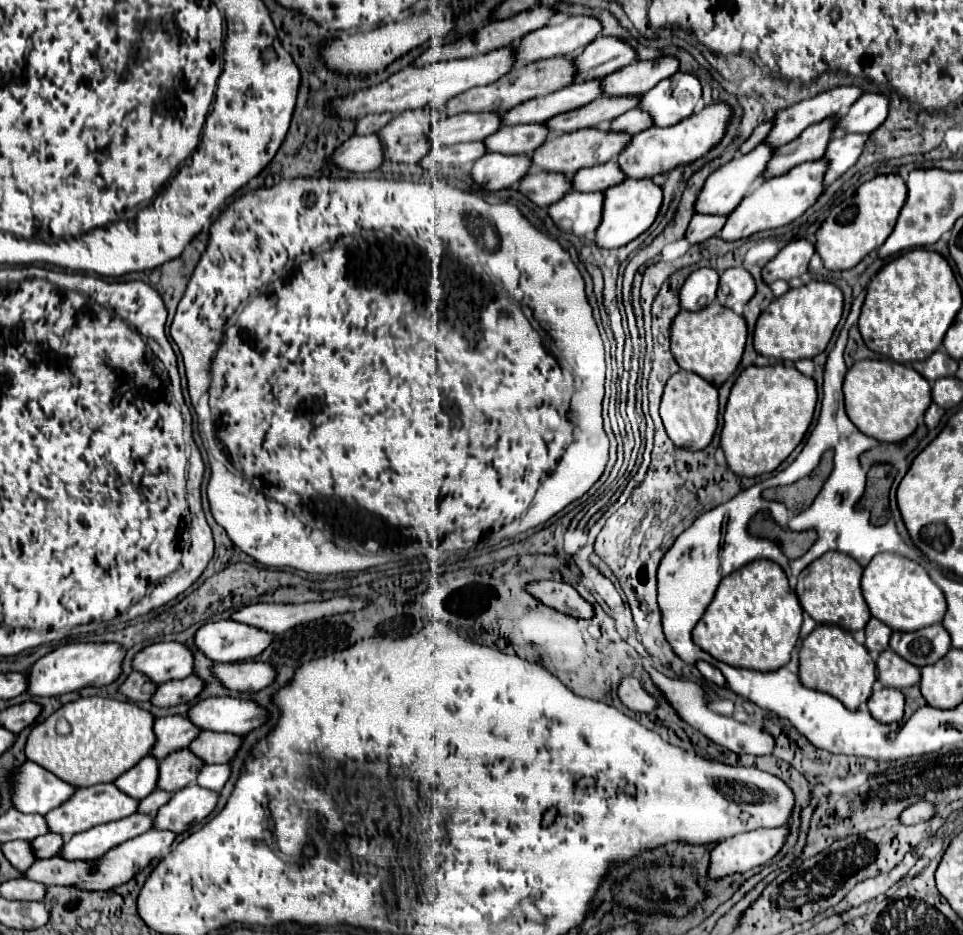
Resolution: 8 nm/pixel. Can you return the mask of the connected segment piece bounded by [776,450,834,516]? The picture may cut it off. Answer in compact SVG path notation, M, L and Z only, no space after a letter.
M832 450L824 452L820 464L812 470L812 474L800 478L798 482L790 484L790 486L784 486L784 488L778 488L776 492L776 500L784 502L786 508L790 510L790 514L800 514L802 510L806 510L814 498L818 496L818 492L822 490L826 478L830 476L832 472Z

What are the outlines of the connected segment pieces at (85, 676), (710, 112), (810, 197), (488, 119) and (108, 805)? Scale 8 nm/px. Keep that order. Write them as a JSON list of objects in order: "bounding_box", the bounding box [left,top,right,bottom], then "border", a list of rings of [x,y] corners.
[{"bounding_box":[26,644,122,696],"border":[[[66,644],[60,646],[40,660],[36,660],[26,672],[30,696],[58,696],[74,690],[82,690],[86,686],[106,686],[120,676],[122,666],[122,648],[118,644]]]},{"bounding_box":[618,102,732,178],"border":[[[718,102],[718,104],[702,108],[698,114],[692,114],[674,126],[646,128],[632,136],[630,144],[618,154],[618,164],[628,178],[650,178],[656,174],[666,174],[668,170],[672,170],[680,164],[698,160],[714,144],[718,144],[722,140],[724,128],[730,120],[730,114],[732,114],[732,110],[726,104]]]},{"bounding_box":[718,160,826,242],"border":[[[818,160],[818,162],[808,162],[808,164],[800,164],[796,168],[792,168],[790,172],[770,178],[762,184],[758,184],[740,204],[738,208],[734,208],[734,212],[730,212],[726,216],[726,224],[722,228],[722,234],[718,234],[722,240],[732,242],[732,240],[740,240],[740,238],[748,238],[760,230],[768,230],[768,228],[780,228],[790,224],[792,220],[796,220],[798,216],[802,216],[806,212],[806,208],[810,208],[818,196],[824,192],[822,186],[822,176],[826,172],[826,160]]]},{"bounding_box":[430,112,502,146],"border":[[[480,112],[480,114],[456,114],[450,118],[440,120],[434,130],[430,132],[430,138],[434,146],[452,146],[460,142],[478,142],[494,134],[502,126],[500,116],[492,112]]]},{"bounding_box":[44,784,138,838],"border":[[[96,784],[94,788],[76,788],[74,794],[70,796],[70,800],[66,800],[66,804],[60,804],[58,808],[50,810],[44,816],[44,820],[46,820],[46,826],[50,828],[50,832],[60,834],[62,838],[70,838],[72,834],[84,832],[98,824],[126,818],[126,816],[134,814],[136,808],[138,808],[138,802],[132,800],[130,796],[126,796],[124,792],[120,792],[114,784]]]}]

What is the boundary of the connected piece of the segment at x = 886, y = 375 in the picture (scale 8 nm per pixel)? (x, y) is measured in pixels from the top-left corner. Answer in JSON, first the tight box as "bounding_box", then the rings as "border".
{"bounding_box":[844,360,932,442],"border":[[[860,360],[846,372],[844,404],[848,418],[866,436],[880,442],[902,442],[916,430],[924,412],[932,404],[932,394],[930,384],[918,376],[912,366],[892,360]]]}

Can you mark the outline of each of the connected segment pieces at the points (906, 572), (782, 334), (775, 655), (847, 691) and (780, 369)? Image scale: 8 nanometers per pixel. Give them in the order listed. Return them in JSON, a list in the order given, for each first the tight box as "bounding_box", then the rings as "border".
[{"bounding_box":[862,554,946,632],"border":[[[878,554],[864,568],[862,594],[874,618],[886,622],[892,630],[910,632],[924,628],[926,624],[942,622],[946,612],[946,600],[942,590],[930,580],[926,570],[900,554]]]},{"bounding_box":[754,280,842,360],"border":[[[812,280],[806,286],[790,288],[776,298],[758,318],[754,330],[754,348],[766,358],[800,360],[814,358],[826,350],[842,316],[842,292],[830,282]]]},{"bounding_box":[692,560,802,672],"border":[[[754,560],[740,570],[728,574],[722,578],[722,584],[716,590],[714,600],[706,608],[702,620],[696,624],[692,636],[698,646],[714,656],[716,660],[730,664],[730,666],[742,666],[748,670],[758,670],[758,672],[772,672],[790,662],[790,652],[794,650],[798,642],[798,632],[802,626],[802,606],[792,592],[788,578],[784,570],[772,562],[772,560]]]},{"bounding_box":[800,624,876,710],"border":[[[820,624],[802,640],[800,648],[800,682],[806,688],[826,692],[838,698],[848,710],[856,710],[868,700],[876,680],[876,664],[866,646],[858,644],[850,632],[840,626]]]},{"bounding_box":[720,366,818,478],"border":[[[748,366],[736,378],[724,410],[720,448],[736,476],[754,478],[776,470],[804,438],[816,408],[818,392],[812,378],[792,366]]]}]

